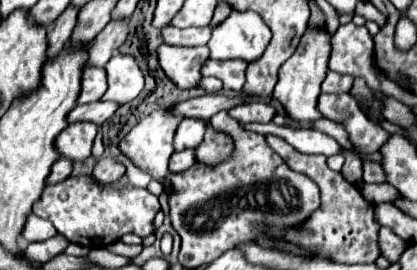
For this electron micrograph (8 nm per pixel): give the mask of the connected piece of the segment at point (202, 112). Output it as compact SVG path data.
M203 95L195 99L187 99L175 107L171 107L171 113L175 117L191 117L191 119L211 119L215 113L223 109L231 109L233 105L241 103L239 97L231 99L225 95Z

